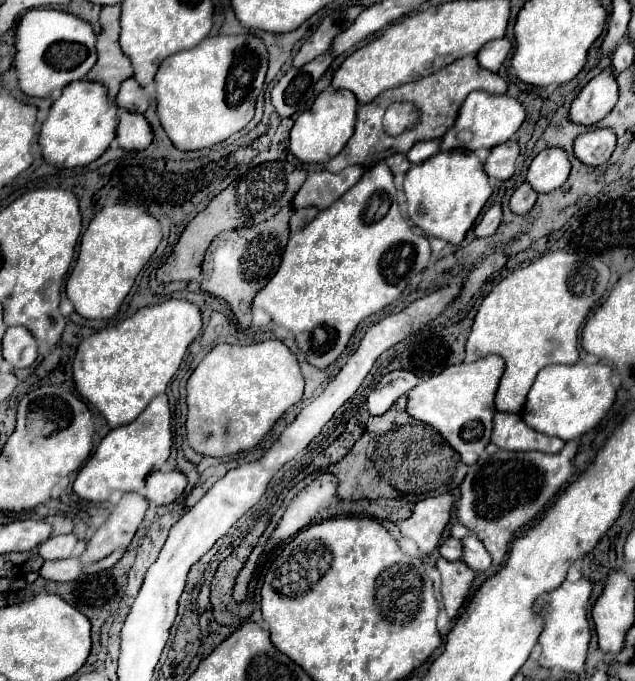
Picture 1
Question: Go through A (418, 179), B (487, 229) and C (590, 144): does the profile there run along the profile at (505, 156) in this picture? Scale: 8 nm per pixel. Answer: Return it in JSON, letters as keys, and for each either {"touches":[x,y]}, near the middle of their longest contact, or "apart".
{"A":{"touches":[486,173]},"B":"apart","C":"apart"}

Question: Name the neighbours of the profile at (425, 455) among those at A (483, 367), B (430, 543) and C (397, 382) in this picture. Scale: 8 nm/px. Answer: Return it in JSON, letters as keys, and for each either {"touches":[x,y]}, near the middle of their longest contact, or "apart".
{"A":{"touches":[436,431]},"B":{"touches":[431,496]},"C":{"touches":[389,407]}}

